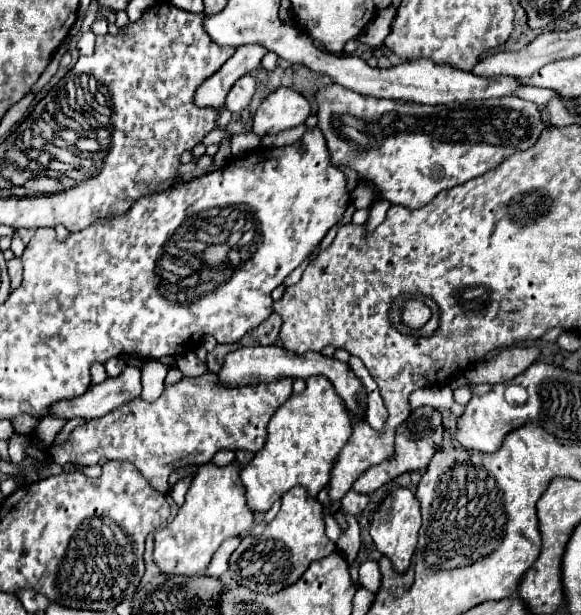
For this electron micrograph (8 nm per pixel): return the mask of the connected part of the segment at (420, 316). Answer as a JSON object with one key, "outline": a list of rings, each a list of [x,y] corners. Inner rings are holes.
{"outline":[[[407,300],[401,312],[401,320],[412,329],[420,329],[431,318],[431,310],[421,300]]]}

